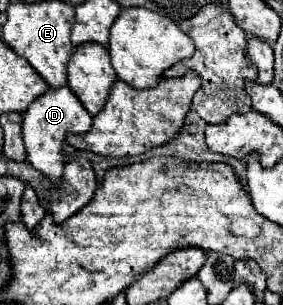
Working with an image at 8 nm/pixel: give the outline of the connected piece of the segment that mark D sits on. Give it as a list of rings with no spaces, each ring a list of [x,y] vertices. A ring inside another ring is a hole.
[[[68,86],[50,88],[40,98],[36,98],[28,110],[22,114],[22,136],[26,146],[26,160],[40,170],[42,174],[54,178],[54,182],[60,182],[62,170],[64,170],[64,156],[62,156],[62,142],[68,134],[84,134],[92,126],[92,116],[88,110],[80,104],[76,94]]]

